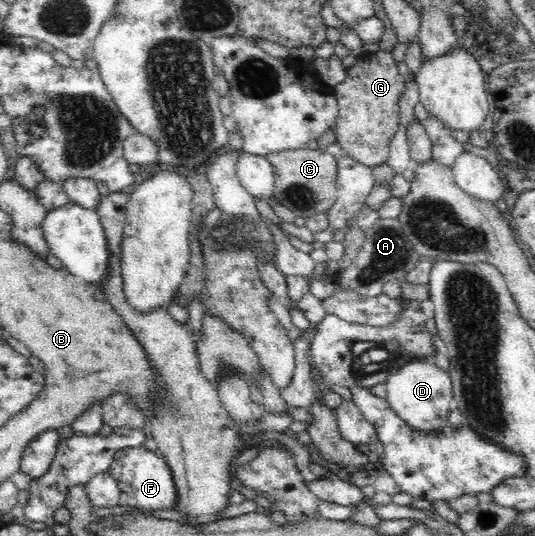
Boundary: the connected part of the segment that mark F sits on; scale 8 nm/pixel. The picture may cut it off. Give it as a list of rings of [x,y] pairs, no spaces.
[[[144,447],[122,448],[115,452],[113,461],[107,468],[116,480],[120,489],[119,505],[138,508],[141,512],[170,510],[176,506],[178,493],[174,485],[172,471],[162,455],[149,451]]]

